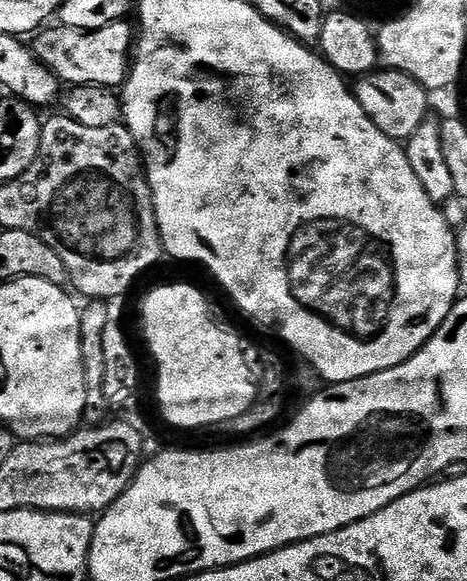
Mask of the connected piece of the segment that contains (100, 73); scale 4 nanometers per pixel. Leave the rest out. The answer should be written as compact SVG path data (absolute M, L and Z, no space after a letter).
M128 20L116 21L94 33L49 27L36 38L37 42L32 42L31 48L37 60L57 77L58 82L65 84L66 81L69 87L98 85L100 89L117 91L124 86L131 68L131 46L135 33L129 30L129 24Z

